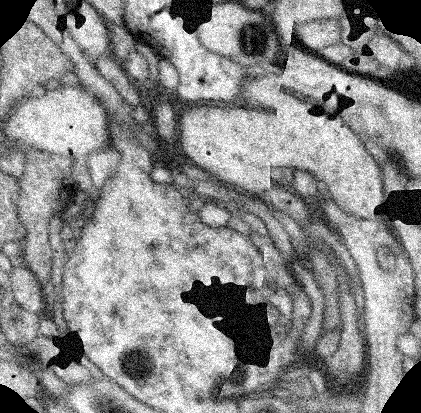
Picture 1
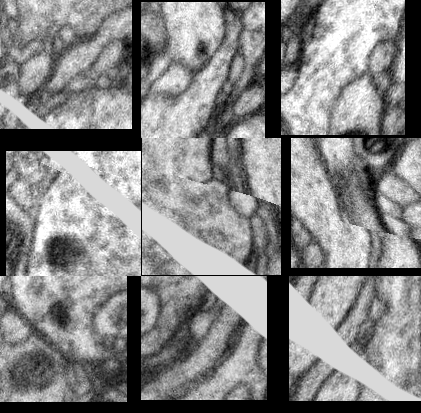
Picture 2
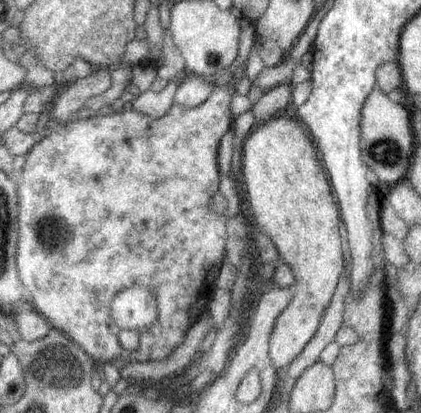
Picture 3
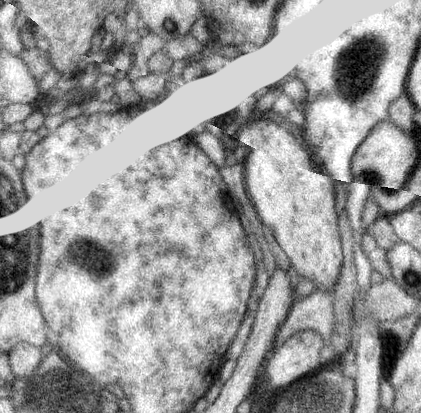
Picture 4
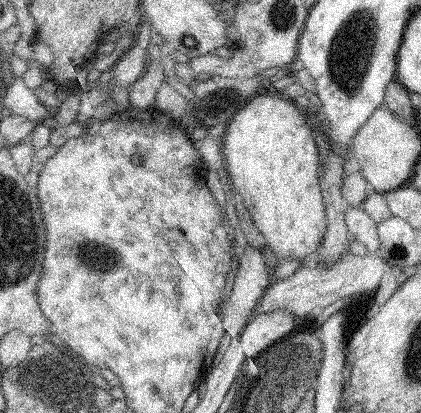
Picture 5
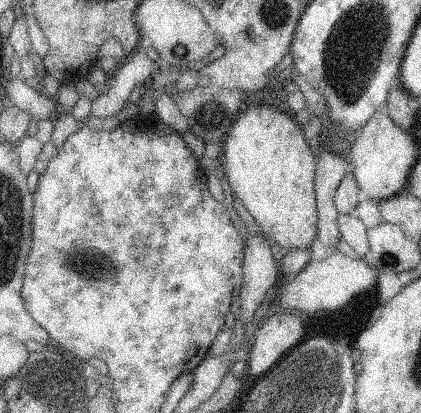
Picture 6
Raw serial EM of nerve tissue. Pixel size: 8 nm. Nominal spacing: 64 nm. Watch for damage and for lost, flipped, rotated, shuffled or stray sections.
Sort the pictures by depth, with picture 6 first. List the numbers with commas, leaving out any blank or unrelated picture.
6, 5, 4, 3, 2, 1

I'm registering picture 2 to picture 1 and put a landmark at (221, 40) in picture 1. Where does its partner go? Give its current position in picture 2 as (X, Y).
(341, 109)

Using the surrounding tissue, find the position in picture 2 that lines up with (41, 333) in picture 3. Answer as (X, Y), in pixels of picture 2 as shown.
(18, 336)

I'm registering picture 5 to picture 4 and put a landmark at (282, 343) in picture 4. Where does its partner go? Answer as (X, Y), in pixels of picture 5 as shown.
(257, 319)

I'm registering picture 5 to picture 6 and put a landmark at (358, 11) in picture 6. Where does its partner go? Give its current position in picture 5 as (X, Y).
(353, 12)

